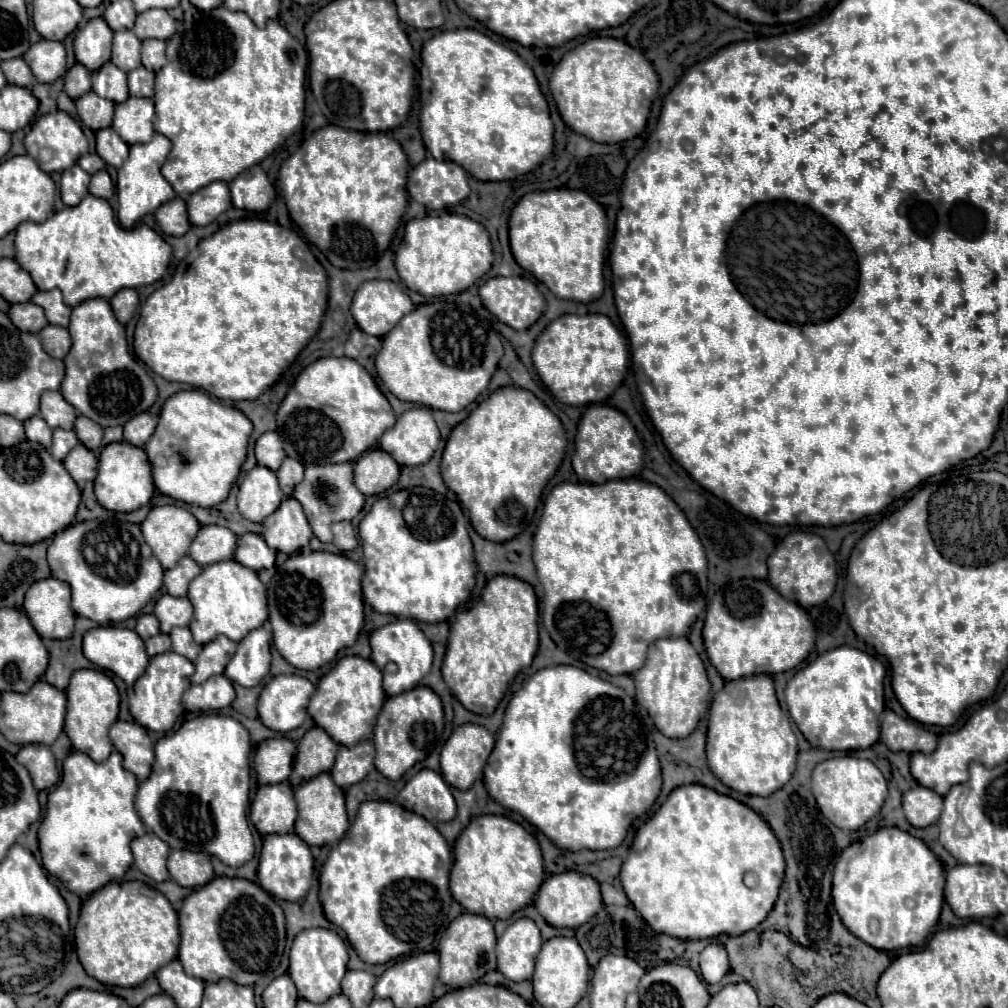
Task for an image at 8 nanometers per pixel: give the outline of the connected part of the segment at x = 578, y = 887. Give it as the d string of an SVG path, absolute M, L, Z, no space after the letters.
M564 872L564 874L552 874L544 880L540 886L540 892L534 900L534 906L542 914L542 918L556 928L578 928L580 924L586 924L596 916L596 912L602 908L602 896L600 886L592 876L578 874L578 872Z

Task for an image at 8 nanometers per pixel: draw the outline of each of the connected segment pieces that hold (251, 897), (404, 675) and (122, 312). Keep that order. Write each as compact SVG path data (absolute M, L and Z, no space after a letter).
M216 876L212 882L208 882L202 888L196 888L188 898L184 898L178 916L180 916L178 960L184 964L184 972L188 972L188 976L196 976L204 982L218 982L226 978L236 984L252 986L264 974L276 970L280 964L286 940L284 912L268 892L264 892L258 884L250 880Z
M402 618L402 620L390 622L390 624L374 630L370 634L370 646L372 646L370 660L384 674L384 690L388 696L396 696L408 688L416 688L418 682L430 672L432 656L434 656L432 644L420 632L420 628L414 624L414 620Z
M124 288L124 290L120 290L120 292L110 300L110 304L112 304L112 310L116 312L116 318L118 318L122 324L126 324L126 322L134 316L134 312L136 312L138 294L136 294L136 290L132 290L132 288Z

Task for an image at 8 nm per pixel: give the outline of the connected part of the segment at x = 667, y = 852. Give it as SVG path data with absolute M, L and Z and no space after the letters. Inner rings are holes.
M688 784L672 790L656 814L636 832L630 856L622 864L620 880L630 904L654 932L680 940L702 940L720 934L738 936L756 928L778 900L784 866L780 842L760 814L730 796L700 784ZM748 872L756 876L754 888L744 884Z

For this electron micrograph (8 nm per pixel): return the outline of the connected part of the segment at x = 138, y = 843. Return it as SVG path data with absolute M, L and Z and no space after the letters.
M146 832L144 836L132 840L132 854L136 868L156 882L168 880L168 870L166 870L168 852L170 852L168 844L164 844L164 840L160 840L152 832Z

